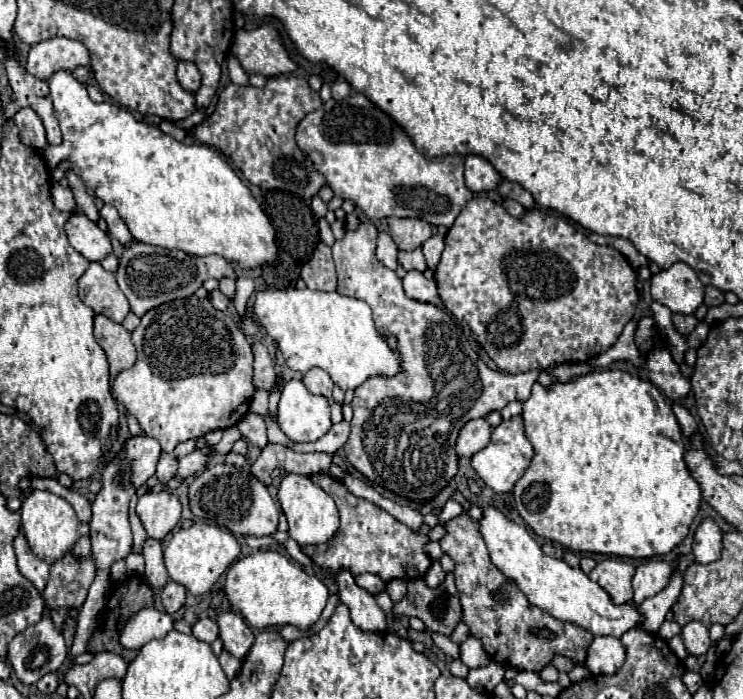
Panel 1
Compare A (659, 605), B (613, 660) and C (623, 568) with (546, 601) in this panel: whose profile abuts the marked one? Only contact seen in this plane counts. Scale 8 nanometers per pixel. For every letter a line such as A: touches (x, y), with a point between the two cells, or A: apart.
A: touches (641, 617)
B: touches (607, 635)
C: touches (606, 593)

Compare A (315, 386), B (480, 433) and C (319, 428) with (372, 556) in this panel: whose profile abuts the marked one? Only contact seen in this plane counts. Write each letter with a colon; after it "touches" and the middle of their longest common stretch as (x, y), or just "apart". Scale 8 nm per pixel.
A: apart
B: apart
C: apart

